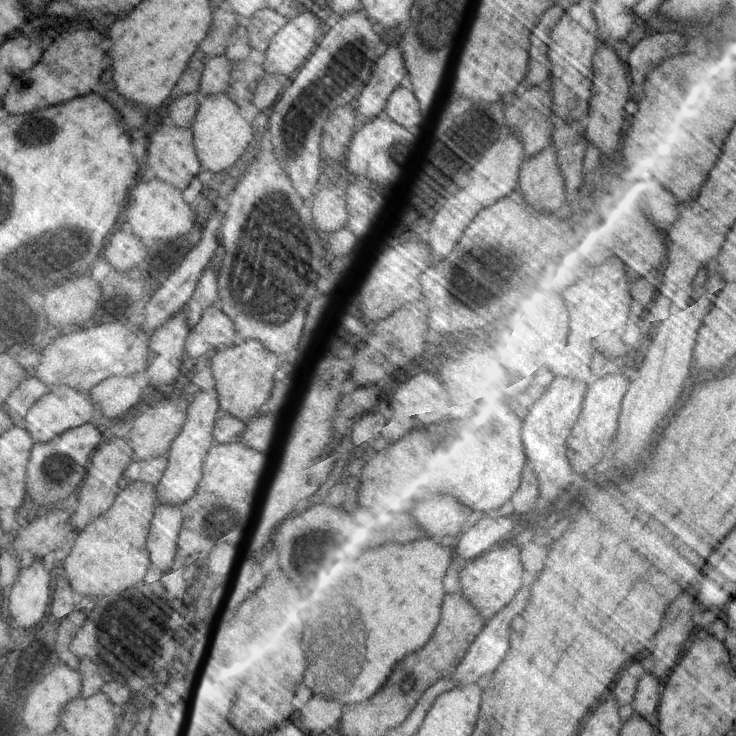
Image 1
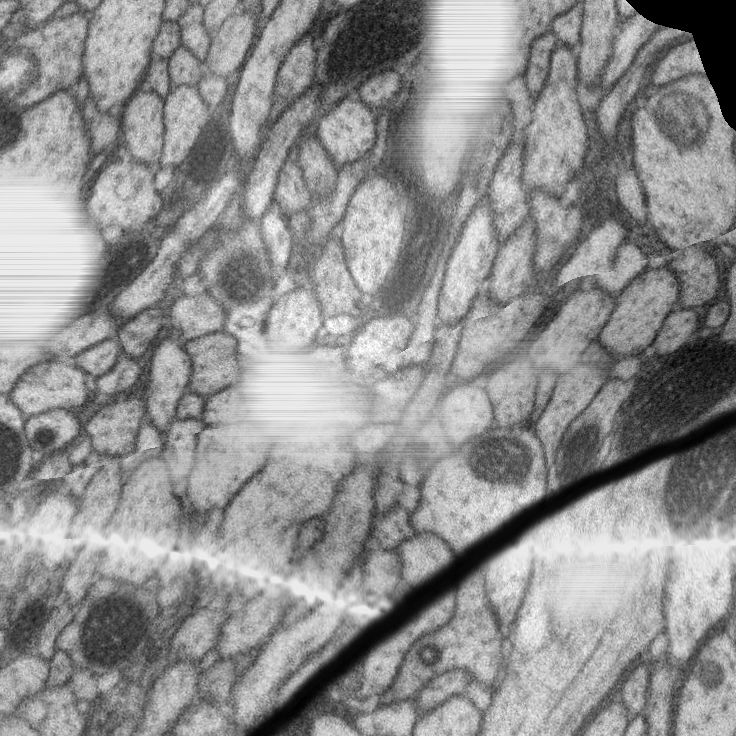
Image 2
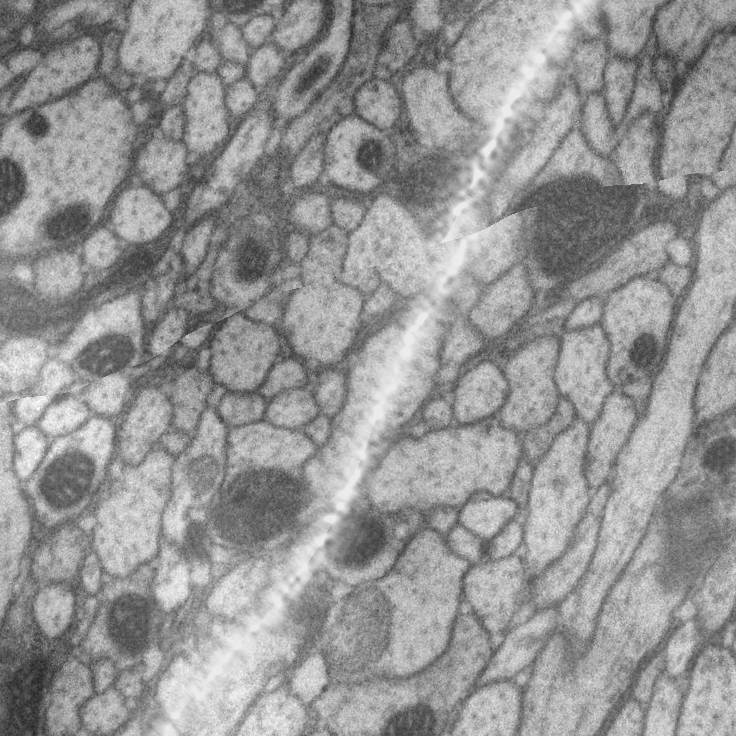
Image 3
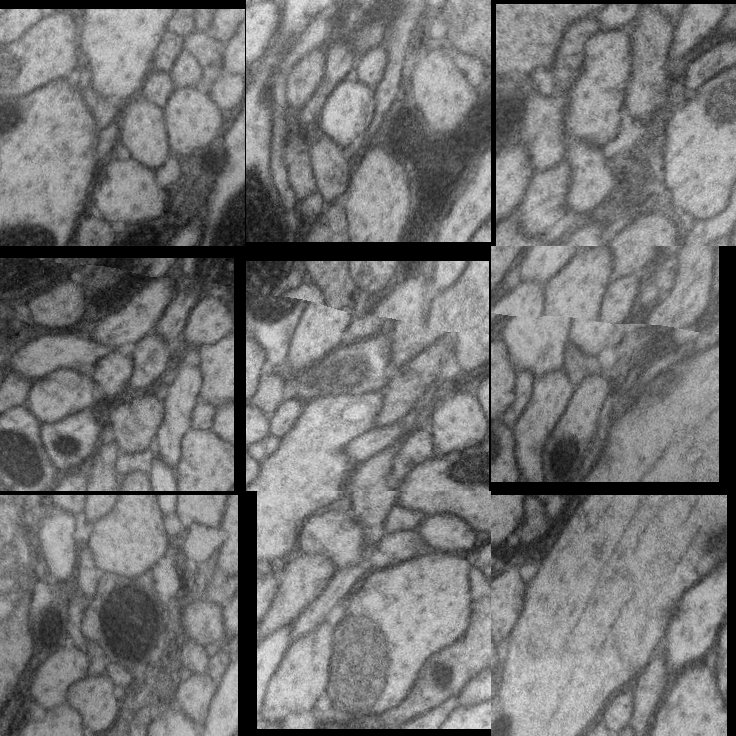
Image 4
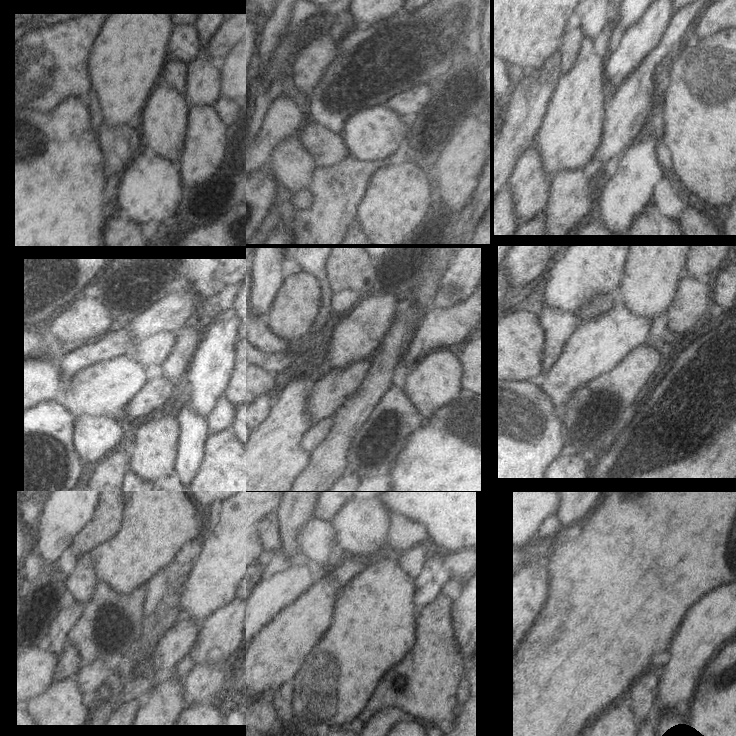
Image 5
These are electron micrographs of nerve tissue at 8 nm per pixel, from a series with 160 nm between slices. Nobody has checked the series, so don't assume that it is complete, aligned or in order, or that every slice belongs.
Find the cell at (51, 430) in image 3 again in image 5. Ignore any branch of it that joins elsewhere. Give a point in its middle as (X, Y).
(100, 391)

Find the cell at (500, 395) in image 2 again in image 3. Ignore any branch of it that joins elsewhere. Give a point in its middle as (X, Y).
(531, 371)

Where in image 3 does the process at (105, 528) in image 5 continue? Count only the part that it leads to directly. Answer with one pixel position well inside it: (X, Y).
(150, 418)

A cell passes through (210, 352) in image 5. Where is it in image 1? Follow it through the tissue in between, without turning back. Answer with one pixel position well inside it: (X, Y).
(185, 470)

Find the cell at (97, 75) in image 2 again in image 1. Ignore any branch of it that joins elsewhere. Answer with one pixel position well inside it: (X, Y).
(151, 48)

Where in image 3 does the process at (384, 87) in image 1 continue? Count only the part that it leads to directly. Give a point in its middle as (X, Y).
(401, 47)

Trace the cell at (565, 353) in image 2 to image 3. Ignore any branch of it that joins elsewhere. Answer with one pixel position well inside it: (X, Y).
(581, 376)

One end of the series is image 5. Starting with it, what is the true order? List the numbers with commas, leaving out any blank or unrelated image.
5, 2, 4, 1, 3

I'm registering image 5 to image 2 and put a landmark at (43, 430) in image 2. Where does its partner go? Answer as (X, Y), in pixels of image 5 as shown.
(92, 442)

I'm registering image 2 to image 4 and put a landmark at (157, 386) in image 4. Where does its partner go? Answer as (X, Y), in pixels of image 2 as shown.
(144, 383)

